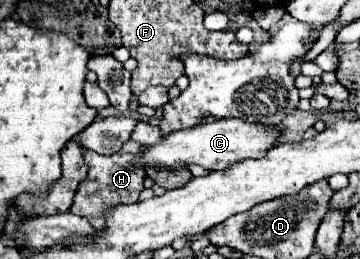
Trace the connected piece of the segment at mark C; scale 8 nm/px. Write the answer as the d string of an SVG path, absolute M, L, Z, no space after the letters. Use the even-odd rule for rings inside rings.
M224 118L216 122L206 122L194 128L172 132L170 136L162 138L158 144L146 148L138 158L142 166L156 166L156 168L184 168L190 164L200 164L206 170L222 170L230 164L242 162L246 158L262 158L270 148L278 146L280 126L266 126L266 124L250 124L240 118Z

